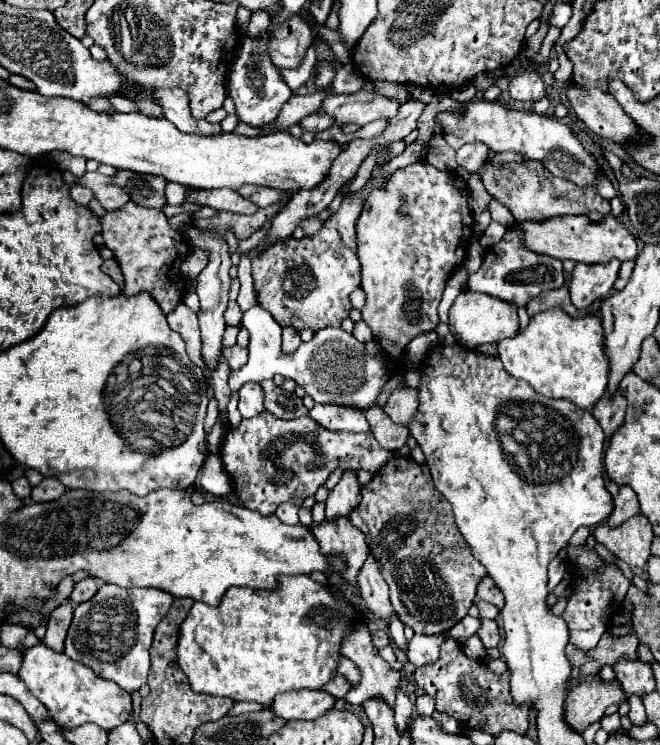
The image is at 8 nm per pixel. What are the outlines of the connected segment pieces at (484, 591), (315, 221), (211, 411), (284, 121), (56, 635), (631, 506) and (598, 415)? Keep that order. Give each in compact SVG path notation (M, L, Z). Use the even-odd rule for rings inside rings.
M485 576L485 578L481 580L481 584L479 584L479 588L477 588L477 596L479 596L481 600L487 600L487 602L499 606L499 608L503 606L503 594L497 590L497 586L493 584L493 580L491 580L489 576Z
M309 216L307 220L301 220L299 226L303 228L303 236L315 236L319 232L319 228L323 226L323 220L319 216Z
M213 397L210 399L208 406L207 406L207 412L206 412L206 418L204 423L204 429L206 433L206 440L211 432L211 428L215 425L215 422L217 421L217 416L219 414L218 410L218 402Z
M315 92L315 94L293 94L291 100L287 100L287 104L283 104L275 124L279 130L289 128L291 124L297 124L301 118L309 116L311 112L321 108L321 102L325 100L325 96L331 92Z
M63 602L61 606L57 606L47 622L47 634L45 634L45 644L55 650L55 652L63 652L63 640L67 636L67 628L71 624L73 618L73 604L71 602Z
M609 482L607 490L613 496L613 512L607 518L607 524L611 528L615 528L615 526L623 524L625 520L629 520L631 516L639 514L639 502L637 502L637 496L631 486L617 486L615 482Z
M619 394L613 396L603 396L597 404L597 408L591 408L591 414L603 428L607 436L611 436L621 424L625 416L625 400L621 400Z

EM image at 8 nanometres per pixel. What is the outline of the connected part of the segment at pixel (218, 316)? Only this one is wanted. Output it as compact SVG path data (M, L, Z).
M189 228L187 230L187 236L189 236L189 242L191 246L195 248L203 248L203 250L209 250L209 264L205 266L205 270L197 276L197 296L199 296L199 328L201 328L201 356L203 356L203 362L205 362L205 368L203 368L203 378L205 378L205 384L207 388L211 390L211 372L215 370L215 364L221 360L221 336L223 336L223 330L225 330L225 320L223 320L223 312L227 308L227 292L229 292L229 286L231 286L231 278L229 278L229 268L231 268L231 258L229 258L229 252L227 252L227 242L225 240L219 240L211 234L203 234L199 236L201 232L195 230L195 228Z

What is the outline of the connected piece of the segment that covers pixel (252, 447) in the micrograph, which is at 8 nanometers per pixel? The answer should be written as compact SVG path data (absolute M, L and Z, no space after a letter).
M269 412L243 420L239 428L227 432L221 446L221 460L225 470L233 476L237 498L245 508L257 510L265 516L273 514L285 500L293 500L301 506L307 496L313 496L317 488L325 484L331 468L361 470L357 472L357 482L359 486L365 486L369 478L387 464L387 460L391 460L391 456L393 454L389 450L377 444L373 434L331 432L307 416L281 420Z

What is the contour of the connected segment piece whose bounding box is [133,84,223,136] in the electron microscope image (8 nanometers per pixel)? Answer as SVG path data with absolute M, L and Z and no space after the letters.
M133 84L135 92L145 96L149 94L161 108L163 108L163 116L173 122L181 132L189 132L189 134L201 134L201 136L213 136L213 134L221 134L221 126L219 124L211 124L207 120L195 120L189 112L189 98L181 88L159 88L159 90L145 90L143 86Z

